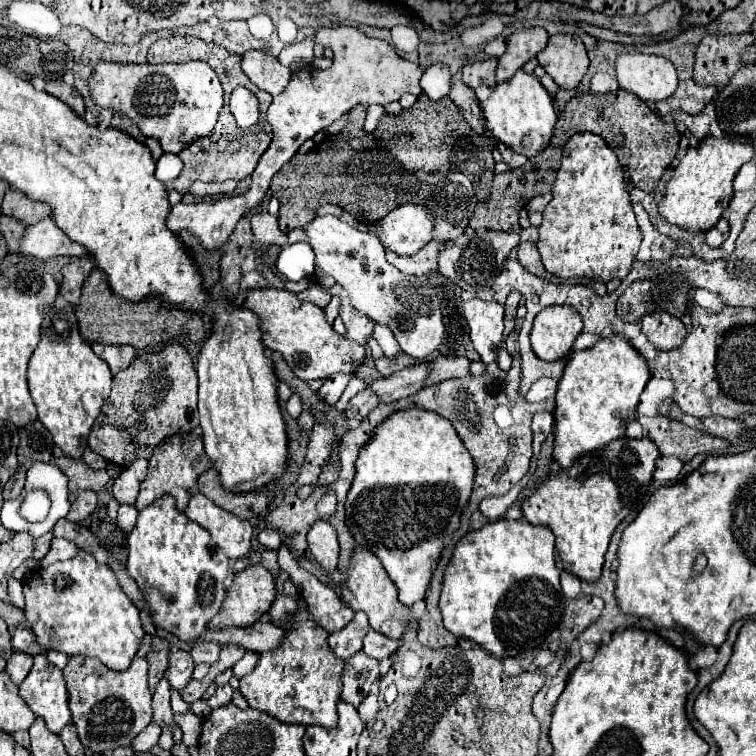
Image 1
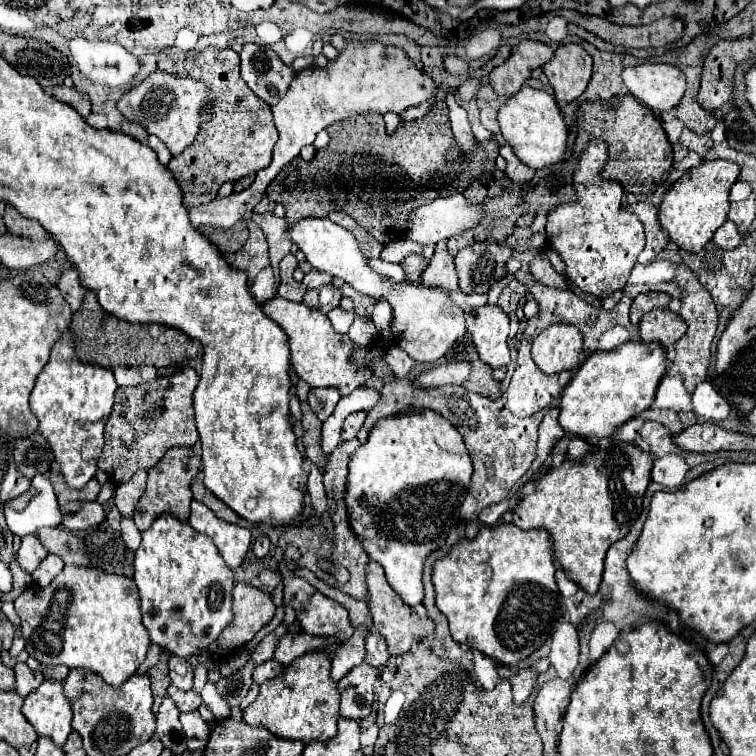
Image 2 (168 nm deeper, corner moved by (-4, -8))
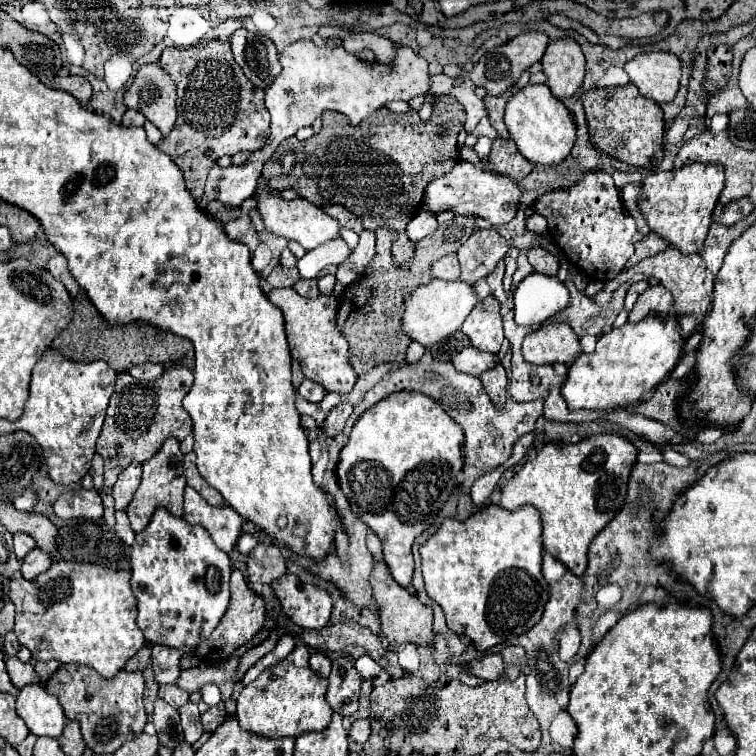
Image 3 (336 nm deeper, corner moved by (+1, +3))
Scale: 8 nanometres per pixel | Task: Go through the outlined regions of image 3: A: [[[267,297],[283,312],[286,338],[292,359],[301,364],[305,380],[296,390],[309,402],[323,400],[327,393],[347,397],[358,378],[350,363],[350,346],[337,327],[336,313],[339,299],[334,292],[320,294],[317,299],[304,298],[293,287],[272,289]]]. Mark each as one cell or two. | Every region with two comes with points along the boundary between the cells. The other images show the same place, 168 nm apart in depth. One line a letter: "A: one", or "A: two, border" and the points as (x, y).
A: two, border (306, 379), (312, 379), (319, 383), (327, 392)

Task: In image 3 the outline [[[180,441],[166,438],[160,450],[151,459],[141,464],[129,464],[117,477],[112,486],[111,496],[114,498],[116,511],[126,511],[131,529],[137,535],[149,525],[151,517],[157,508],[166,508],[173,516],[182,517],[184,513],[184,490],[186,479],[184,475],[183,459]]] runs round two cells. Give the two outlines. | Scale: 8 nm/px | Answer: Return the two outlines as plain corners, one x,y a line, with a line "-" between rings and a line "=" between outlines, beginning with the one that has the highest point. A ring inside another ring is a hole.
173,437
166,438
160,450
142,465
141,483
126,510
131,529
135,535
149,525
149,521
157,508
166,508
169,513
177,517
182,517
184,513
186,479
183,468
184,455
179,449
179,445
179,440
=
129,464
117,477
115,485
112,486
111,496
114,498
116,511
126,511
129,503
142,480
142,465

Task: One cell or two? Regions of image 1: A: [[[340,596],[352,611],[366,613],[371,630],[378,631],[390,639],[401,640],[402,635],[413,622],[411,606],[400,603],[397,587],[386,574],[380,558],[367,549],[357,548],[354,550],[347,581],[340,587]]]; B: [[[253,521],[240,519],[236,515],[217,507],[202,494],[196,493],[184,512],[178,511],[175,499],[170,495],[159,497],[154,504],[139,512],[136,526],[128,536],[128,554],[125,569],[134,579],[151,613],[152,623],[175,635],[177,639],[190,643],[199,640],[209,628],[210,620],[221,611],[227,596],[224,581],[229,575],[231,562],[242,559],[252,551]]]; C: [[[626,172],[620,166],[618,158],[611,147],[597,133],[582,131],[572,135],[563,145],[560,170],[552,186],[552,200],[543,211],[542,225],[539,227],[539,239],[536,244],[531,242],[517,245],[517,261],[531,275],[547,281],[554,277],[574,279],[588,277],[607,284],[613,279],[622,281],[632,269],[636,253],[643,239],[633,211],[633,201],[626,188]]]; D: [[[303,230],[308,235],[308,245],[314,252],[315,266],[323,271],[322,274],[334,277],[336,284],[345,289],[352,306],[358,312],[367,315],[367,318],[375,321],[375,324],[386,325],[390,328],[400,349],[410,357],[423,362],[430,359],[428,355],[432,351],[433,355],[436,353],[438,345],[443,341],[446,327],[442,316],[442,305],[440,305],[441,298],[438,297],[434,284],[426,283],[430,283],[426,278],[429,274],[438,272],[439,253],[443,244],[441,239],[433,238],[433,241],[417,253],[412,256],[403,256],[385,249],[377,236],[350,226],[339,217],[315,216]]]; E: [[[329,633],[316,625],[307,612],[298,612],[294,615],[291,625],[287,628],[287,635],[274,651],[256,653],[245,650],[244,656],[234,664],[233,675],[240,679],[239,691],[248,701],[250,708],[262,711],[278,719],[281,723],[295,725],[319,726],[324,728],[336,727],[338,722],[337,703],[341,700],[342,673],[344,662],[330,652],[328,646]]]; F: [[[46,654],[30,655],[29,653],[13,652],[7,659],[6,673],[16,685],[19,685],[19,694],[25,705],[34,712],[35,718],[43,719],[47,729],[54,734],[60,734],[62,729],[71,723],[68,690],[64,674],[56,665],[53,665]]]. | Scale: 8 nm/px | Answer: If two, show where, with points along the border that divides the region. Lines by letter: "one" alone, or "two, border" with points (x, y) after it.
A: one
B: two, border (183, 513), (197, 522), (231, 561)
C: two, border (535, 244), (543, 267), (551, 275)
D: two, border (386, 249), (384, 256), (395, 268), (403, 272), (426, 277)
E: two, border (259, 654), (253, 669), (240, 679)
F: two, border (33, 656), (32, 665), (19, 685)

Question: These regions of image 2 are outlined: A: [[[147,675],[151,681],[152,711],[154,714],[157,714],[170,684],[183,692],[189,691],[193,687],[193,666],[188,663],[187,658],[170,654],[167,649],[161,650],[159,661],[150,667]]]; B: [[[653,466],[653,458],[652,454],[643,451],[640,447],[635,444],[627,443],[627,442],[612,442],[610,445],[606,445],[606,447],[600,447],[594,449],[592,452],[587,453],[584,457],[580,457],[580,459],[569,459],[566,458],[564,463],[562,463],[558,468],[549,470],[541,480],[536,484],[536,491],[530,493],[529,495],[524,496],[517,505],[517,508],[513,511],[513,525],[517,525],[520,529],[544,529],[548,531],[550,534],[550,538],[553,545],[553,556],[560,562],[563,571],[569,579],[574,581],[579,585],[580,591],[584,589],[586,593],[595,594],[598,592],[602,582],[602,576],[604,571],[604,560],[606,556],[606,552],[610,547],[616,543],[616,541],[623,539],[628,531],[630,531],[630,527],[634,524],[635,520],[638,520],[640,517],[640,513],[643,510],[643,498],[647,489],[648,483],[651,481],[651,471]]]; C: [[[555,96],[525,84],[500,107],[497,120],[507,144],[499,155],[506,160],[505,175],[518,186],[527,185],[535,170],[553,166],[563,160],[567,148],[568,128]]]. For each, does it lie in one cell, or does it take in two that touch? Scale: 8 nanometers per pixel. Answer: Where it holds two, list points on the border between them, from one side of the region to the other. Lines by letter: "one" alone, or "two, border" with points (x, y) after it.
A: two, border (171, 654), (167, 663), (171, 683)
B: one
C: two, border (507, 144), (525, 164), (535, 169)

